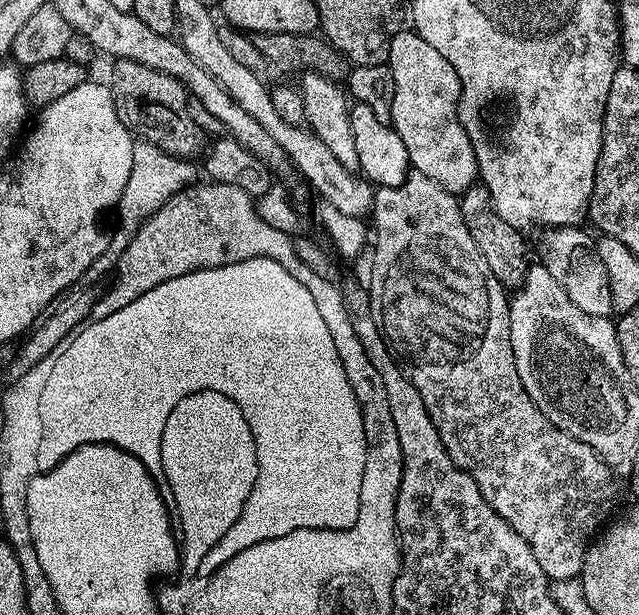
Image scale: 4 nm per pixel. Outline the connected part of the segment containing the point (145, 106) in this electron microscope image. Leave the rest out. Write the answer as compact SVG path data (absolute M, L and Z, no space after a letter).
M115 60L111 65L114 66L108 78L110 94L129 133L160 147L160 151L168 151L168 155L187 159L197 158L197 153L199 156L207 148L206 134L196 127L196 119L188 115L188 94L182 82L172 79L172 75L164 75L164 71L152 71L152 67L144 67L144 63Z

